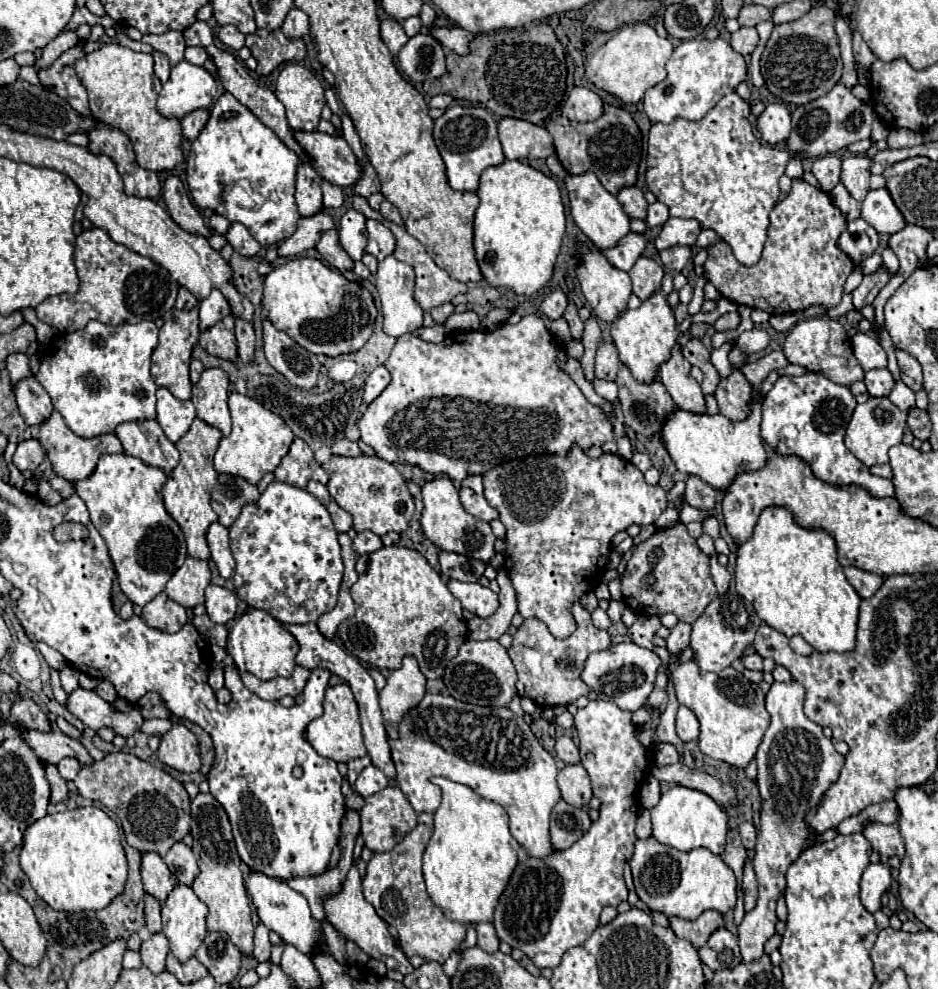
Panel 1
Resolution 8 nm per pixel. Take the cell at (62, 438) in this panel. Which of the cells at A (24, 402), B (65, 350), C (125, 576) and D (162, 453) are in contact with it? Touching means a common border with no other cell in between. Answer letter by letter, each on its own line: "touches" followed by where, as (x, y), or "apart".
A: touches (47, 417)
B: touches (74, 431)
C: touches (95, 464)
D: touches (120, 442)

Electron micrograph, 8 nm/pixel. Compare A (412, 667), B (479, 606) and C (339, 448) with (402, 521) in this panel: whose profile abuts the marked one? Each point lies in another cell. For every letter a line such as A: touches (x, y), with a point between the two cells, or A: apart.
A: apart
B: apart
C: touches (348, 456)

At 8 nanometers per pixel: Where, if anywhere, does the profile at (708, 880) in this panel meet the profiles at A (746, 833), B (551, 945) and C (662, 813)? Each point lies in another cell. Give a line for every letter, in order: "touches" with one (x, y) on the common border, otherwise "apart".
A: apart
B: touches (633, 851)
C: touches (684, 850)

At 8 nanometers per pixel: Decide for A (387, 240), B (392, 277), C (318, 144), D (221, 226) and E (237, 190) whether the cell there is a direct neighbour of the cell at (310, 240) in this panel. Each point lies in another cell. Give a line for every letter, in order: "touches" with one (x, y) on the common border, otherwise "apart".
A: apart
B: apart
C: apart
D: apart
E: touches (292, 234)

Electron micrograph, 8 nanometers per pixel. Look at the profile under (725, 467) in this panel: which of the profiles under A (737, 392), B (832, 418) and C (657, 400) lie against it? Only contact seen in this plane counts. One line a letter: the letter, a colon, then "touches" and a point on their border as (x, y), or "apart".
A: touches (738, 420)
B: touches (759, 431)
C: touches (664, 420)

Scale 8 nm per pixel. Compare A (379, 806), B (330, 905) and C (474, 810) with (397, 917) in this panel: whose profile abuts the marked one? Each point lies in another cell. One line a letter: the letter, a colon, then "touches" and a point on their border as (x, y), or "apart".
A: touches (398, 842)
B: touches (371, 903)
C: touches (426, 888)

